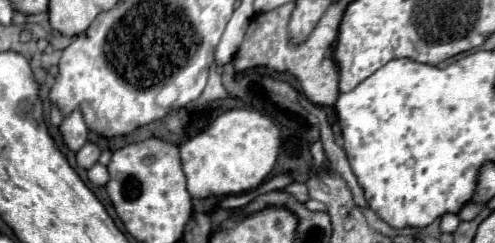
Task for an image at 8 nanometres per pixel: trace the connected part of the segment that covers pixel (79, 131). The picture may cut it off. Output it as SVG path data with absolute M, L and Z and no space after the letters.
M74 110L74 112L68 114L68 116L64 118L64 122L60 124L60 132L62 132L62 136L64 136L66 146L68 146L70 150L78 152L78 150L86 144L90 130L88 130L88 126L86 126L86 122L84 122L82 112L80 112L80 110Z

